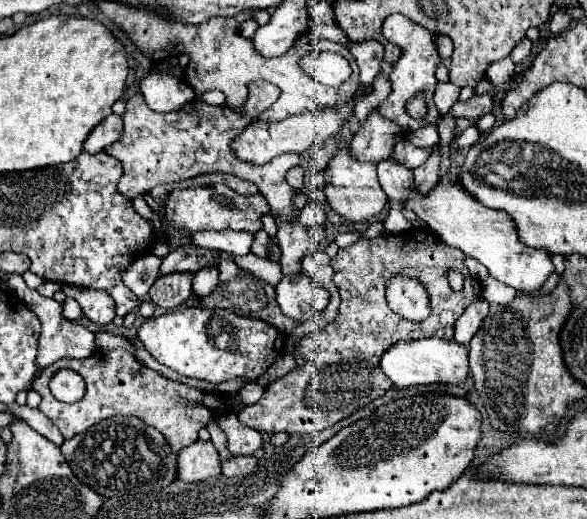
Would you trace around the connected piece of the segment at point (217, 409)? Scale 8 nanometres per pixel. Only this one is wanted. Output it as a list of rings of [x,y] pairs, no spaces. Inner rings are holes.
[[[117,347],[111,351],[95,351],[93,357],[87,359],[61,359],[49,365],[49,369],[41,369],[37,379],[33,381],[33,389],[43,397],[39,411],[43,411],[61,431],[65,439],[71,439],[91,425],[113,417],[113,415],[125,415],[125,417],[139,417],[147,425],[155,427],[159,433],[163,433],[167,445],[173,449],[173,453],[179,453],[183,447],[191,445],[197,441],[197,431],[205,427],[207,423],[215,421],[221,413],[233,407],[233,403],[241,405],[255,405],[263,393],[265,387],[259,383],[245,383],[239,391],[229,393],[213,393],[213,391],[203,391],[199,387],[185,385],[175,379],[167,379],[165,375],[145,367],[131,355],[129,351]],[[127,357],[127,359],[125,359]],[[127,361],[127,363],[125,363]],[[57,369],[73,369],[77,371],[85,383],[87,383],[87,393],[81,401],[75,405],[61,403],[53,399],[47,383],[57,373]]]

